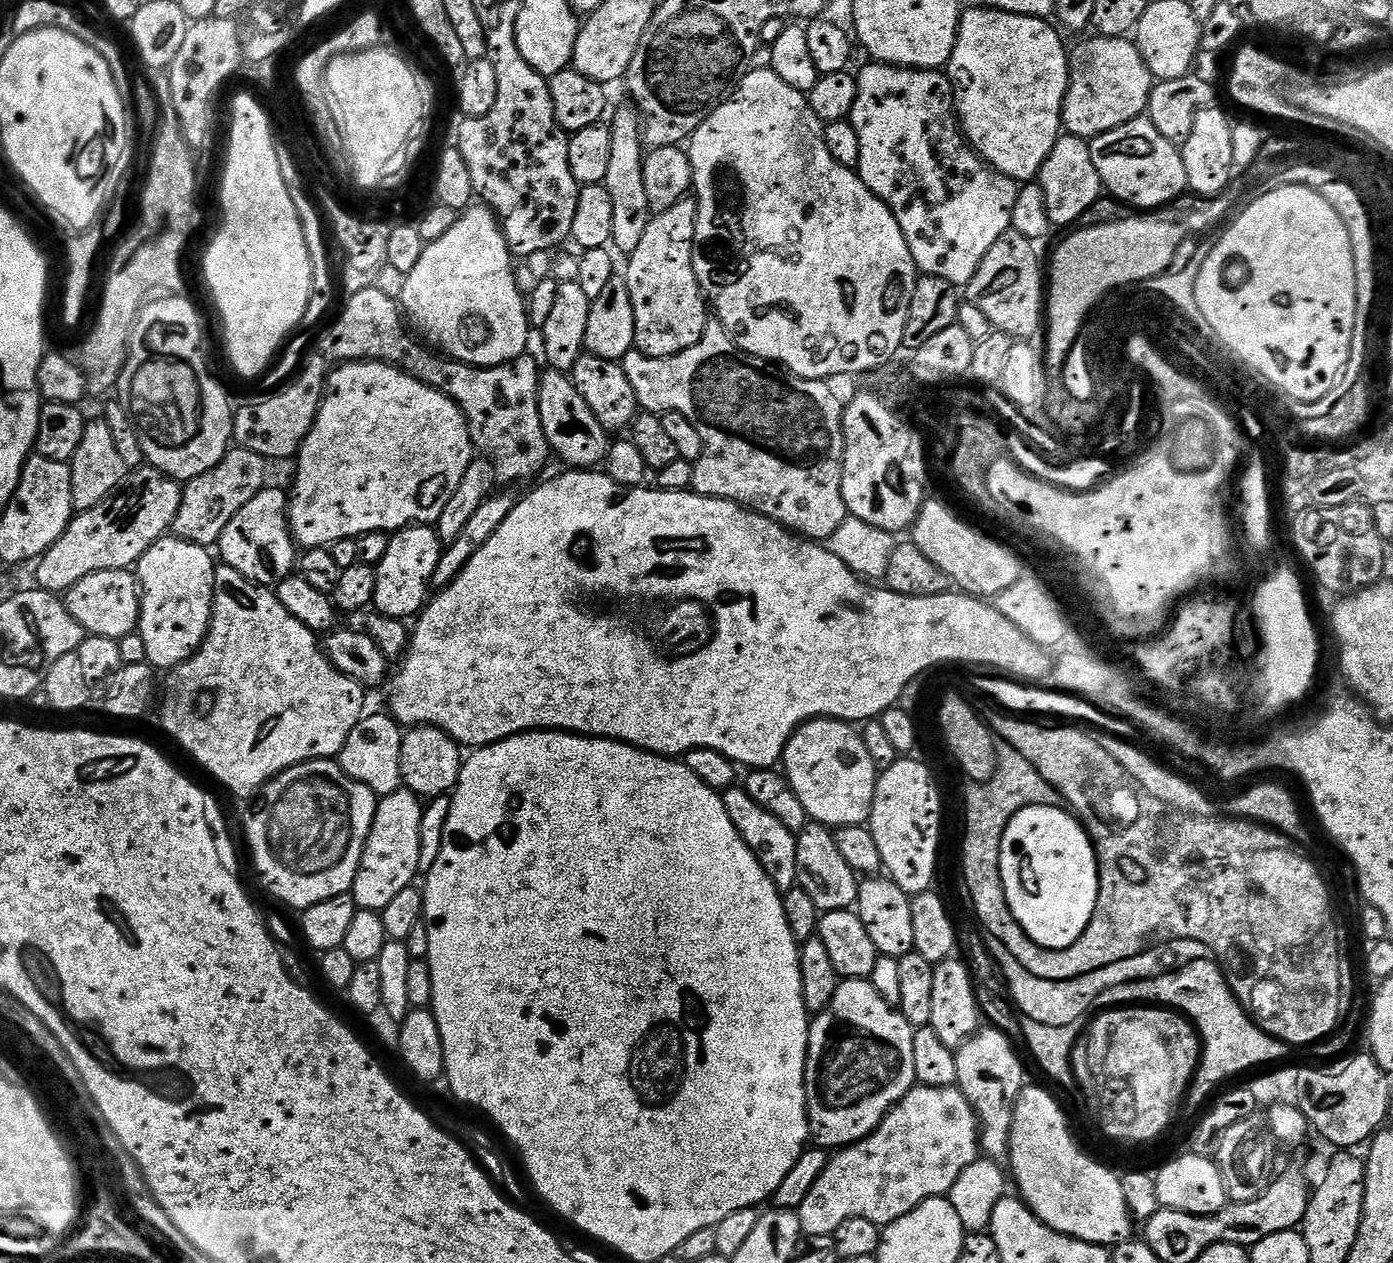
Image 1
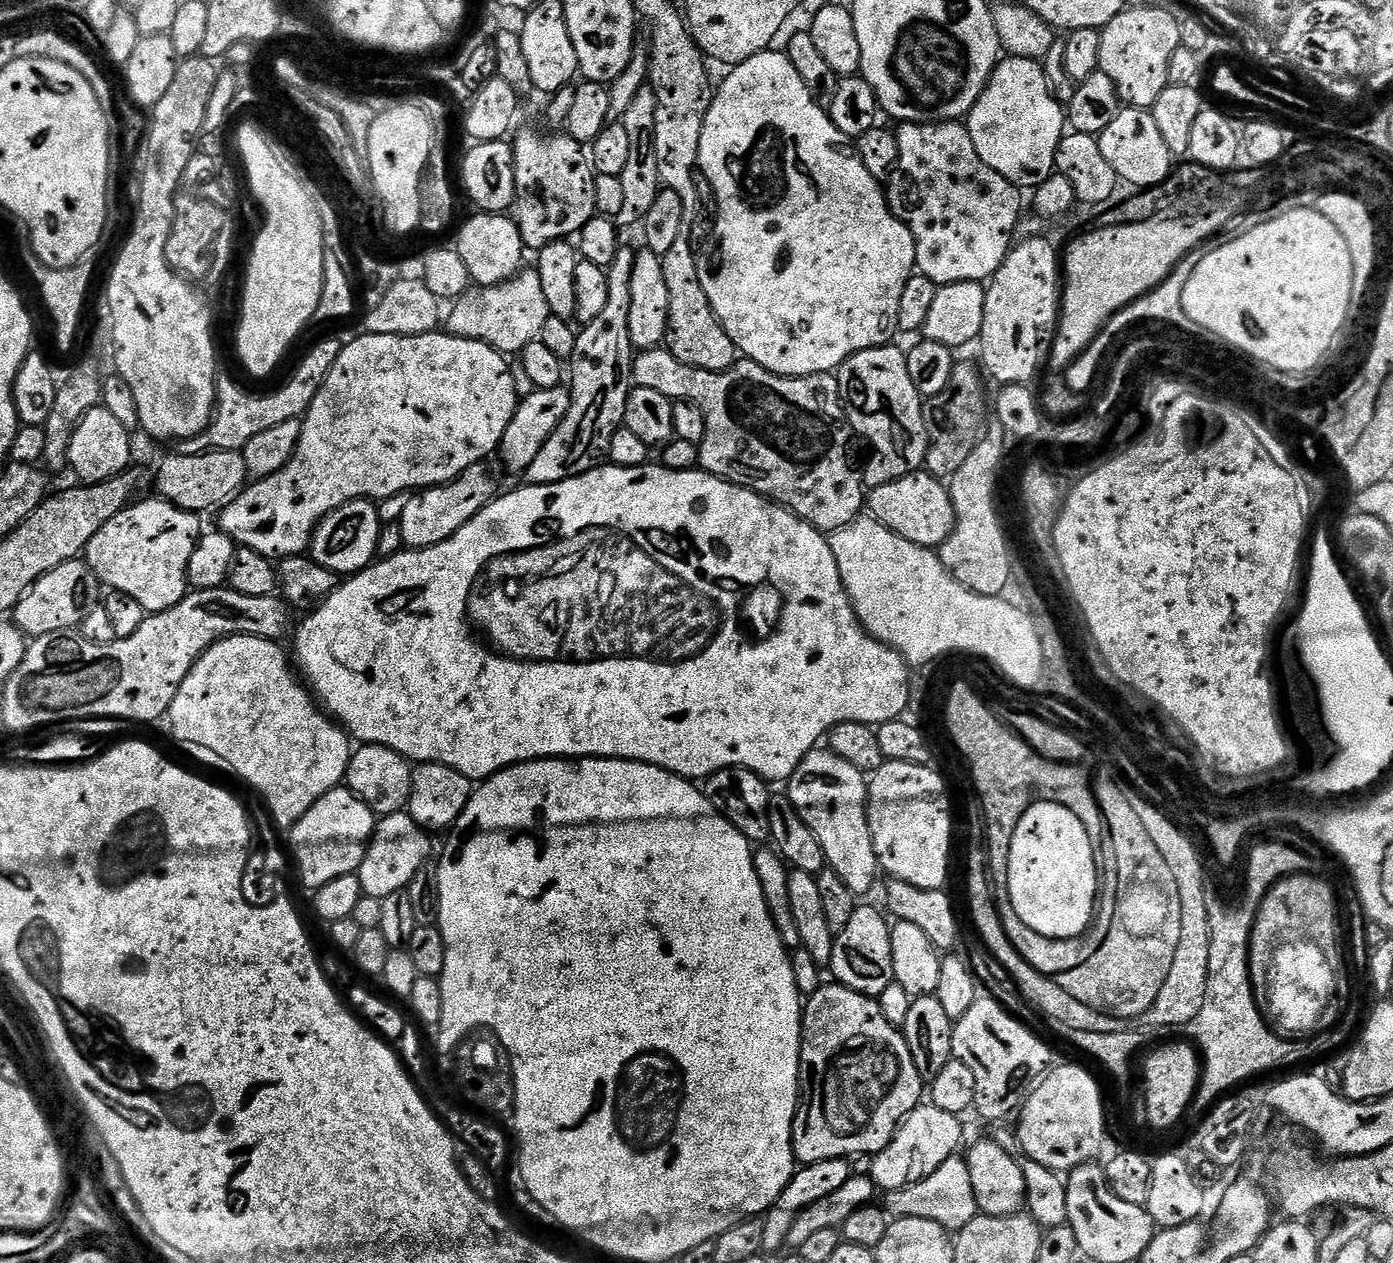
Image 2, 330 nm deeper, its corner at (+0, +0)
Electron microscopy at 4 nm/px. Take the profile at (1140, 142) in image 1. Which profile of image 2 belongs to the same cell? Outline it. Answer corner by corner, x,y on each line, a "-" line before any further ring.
1121,107
1118,118
1106,126
1098,137
1102,146
1102,154
1110,166
1114,166
1117,177
1133,189
1153,188
1156,184
1168,179
1174,167
1174,158
1170,150
1166,150
1166,141
1154,123
1151,111
1143,108

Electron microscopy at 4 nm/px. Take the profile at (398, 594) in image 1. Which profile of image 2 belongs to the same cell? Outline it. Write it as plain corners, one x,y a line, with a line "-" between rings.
487,463
470,466
456,480
440,484
436,488
426,488
409,495
406,510
398,523
402,526
402,538
409,549
429,548
446,538
450,538
466,522
470,522
497,495
496,480

